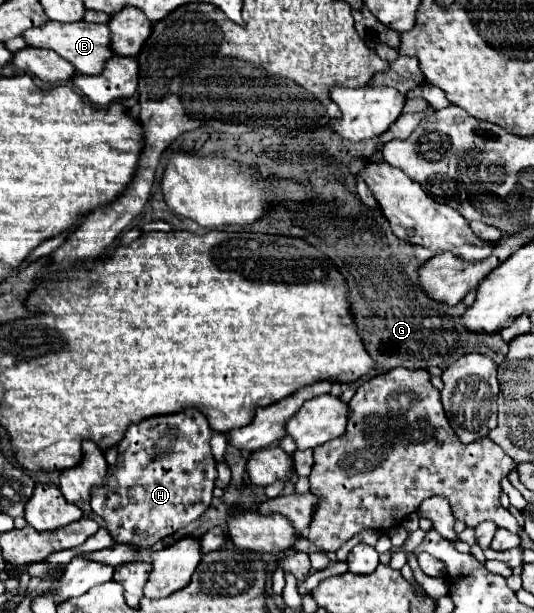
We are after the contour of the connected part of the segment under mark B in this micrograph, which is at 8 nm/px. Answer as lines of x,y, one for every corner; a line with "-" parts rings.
48,20
42,28
32,28
30,32
24,32
22,38
28,46
34,48
50,48
58,56
66,58
80,74
100,74
104,68
104,62
112,56
110,52
110,30
106,24
90,24
90,22
74,22
74,24
58,24
54,20

